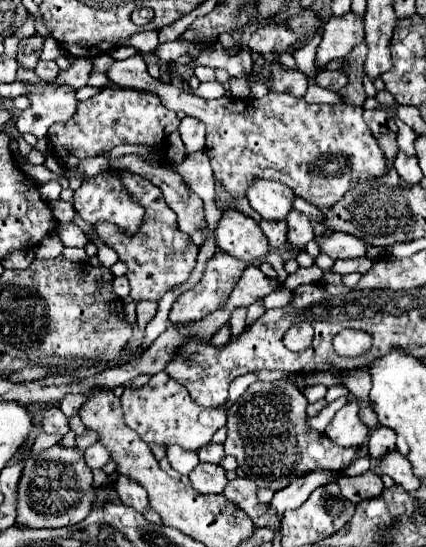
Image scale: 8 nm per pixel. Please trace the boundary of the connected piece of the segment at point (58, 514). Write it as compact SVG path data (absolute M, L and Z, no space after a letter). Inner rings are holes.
M58 445L46 449L38 459L24 455L24 473L18 483L18 517L16 523L24 527L68 527L88 517L94 493L92 473L78 449L62 449Z

